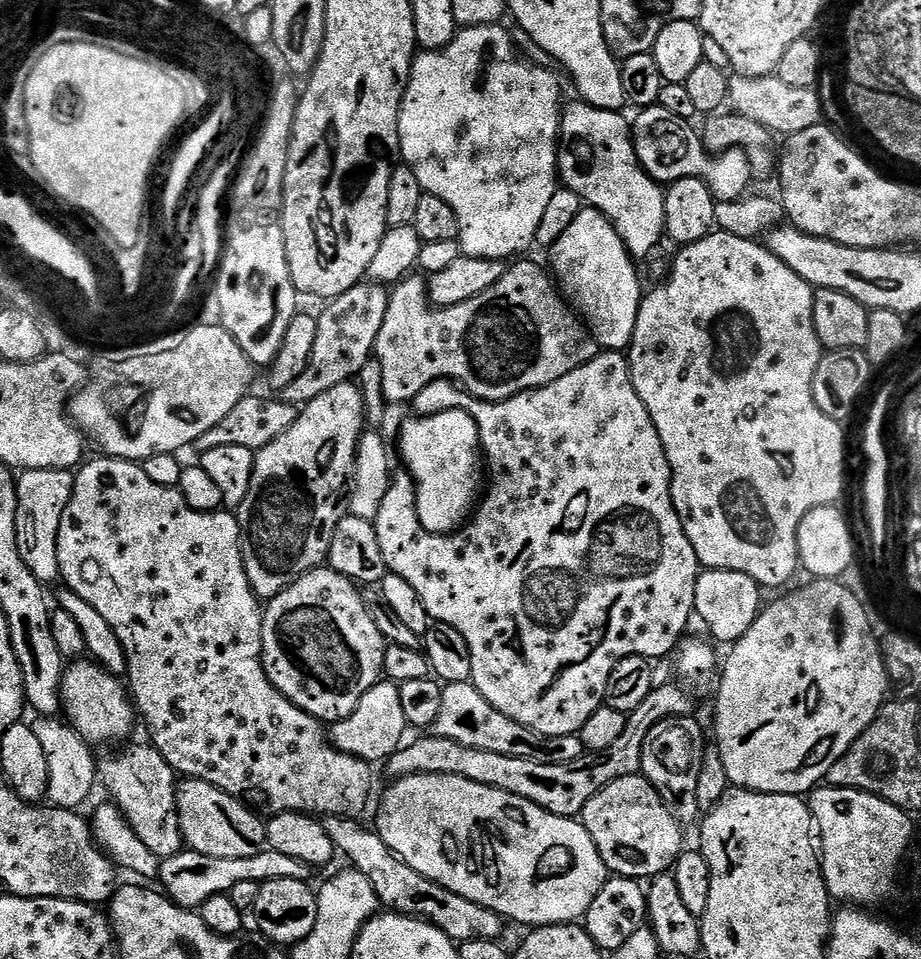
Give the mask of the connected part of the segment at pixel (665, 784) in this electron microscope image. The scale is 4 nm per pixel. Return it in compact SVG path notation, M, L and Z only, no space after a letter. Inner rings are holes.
M695 715L666 718L655 724L642 742L640 772L681 826L695 825L702 812L698 806L698 774L702 774L706 747L704 728L696 719Z

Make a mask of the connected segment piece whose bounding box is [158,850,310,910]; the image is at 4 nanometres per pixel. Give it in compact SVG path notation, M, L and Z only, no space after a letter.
M181 850L177 856L172 856L160 865L159 883L166 893L167 899L178 908L198 910L210 898L225 895L234 886L234 882L254 882L263 884L265 880L278 878L298 878L308 880L310 869L307 864L294 862L282 854L265 850L254 854L254 858L210 858L201 852Z

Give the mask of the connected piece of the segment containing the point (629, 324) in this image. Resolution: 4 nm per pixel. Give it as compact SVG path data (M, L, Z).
M581 207L578 218L566 234L550 249L551 275L569 305L582 317L583 323L601 349L624 352L632 343L634 326L642 299L640 276L634 258L626 250L612 223L596 208Z

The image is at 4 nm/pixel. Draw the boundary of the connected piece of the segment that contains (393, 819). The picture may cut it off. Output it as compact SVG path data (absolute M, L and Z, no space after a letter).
M422 772L419 776L401 776L391 781L388 793L384 796L384 805L376 816L375 831L379 832L382 842L390 846L390 850L404 860L406 866L418 870L422 878L430 878L438 886L446 886L446 890L454 890L454 894L462 894L462 898L470 898L470 902L478 902L478 906L486 906L486 910L494 910L505 921L516 924L528 924L527 926L568 926L579 921L590 910L590 902L598 898L598 890L609 878L609 870L602 862L598 854L598 846L590 838L583 823L579 819L570 816L550 814L545 808L540 808L534 802L522 798L518 794L510 794L506 790L491 788L478 782L470 782L461 776L443 776L442 774L430 774Z

